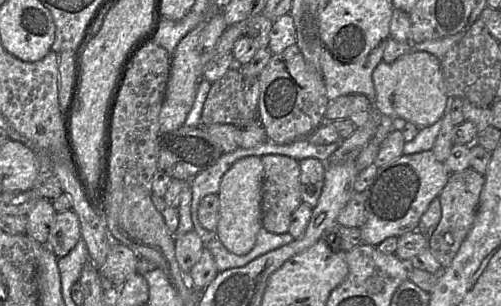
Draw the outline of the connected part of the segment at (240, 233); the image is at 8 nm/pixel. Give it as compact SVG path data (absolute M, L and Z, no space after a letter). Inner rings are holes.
M246 156L237 160L221 179L218 197L220 218L217 238L231 253L244 255L254 247L257 234L262 228L261 189L264 168L258 156Z

